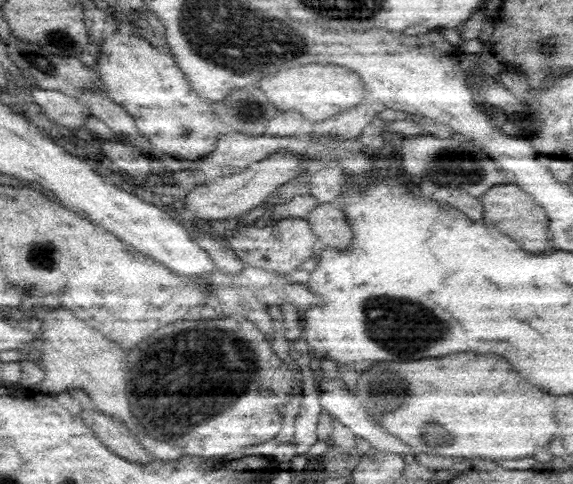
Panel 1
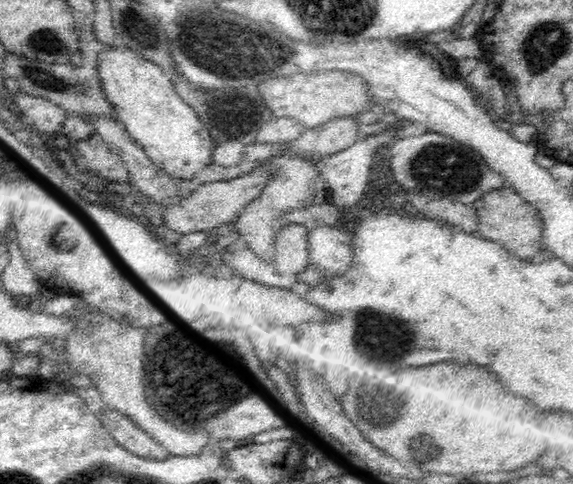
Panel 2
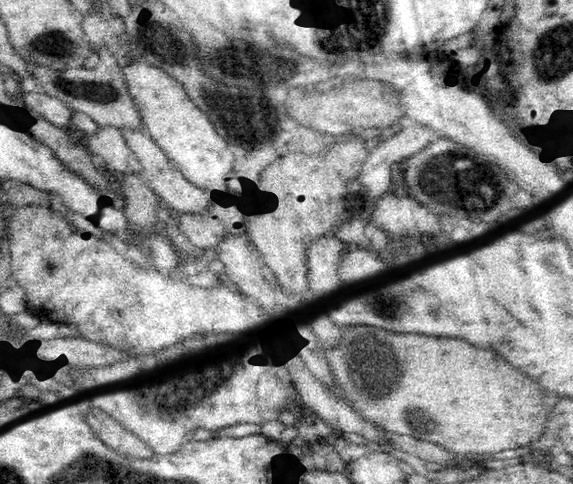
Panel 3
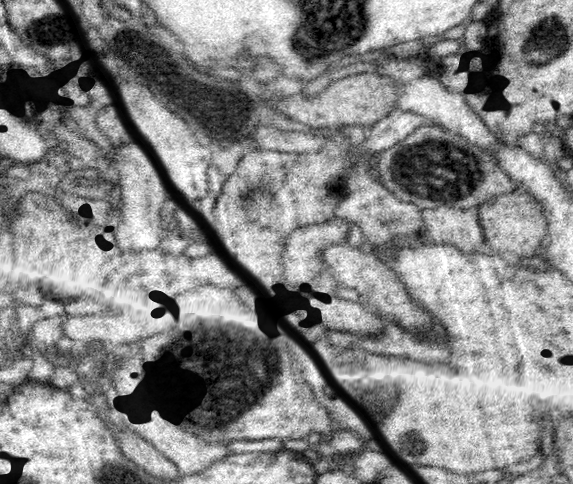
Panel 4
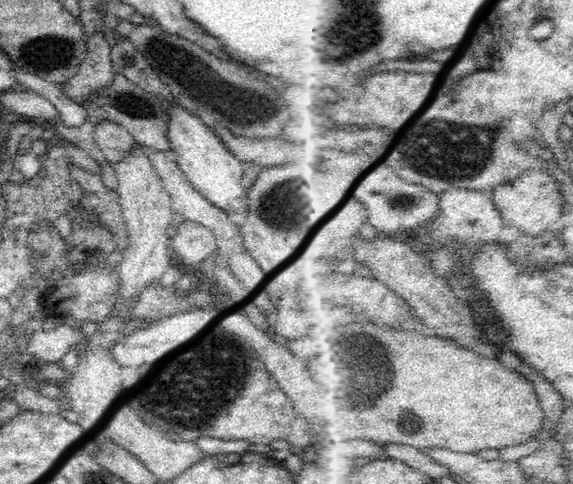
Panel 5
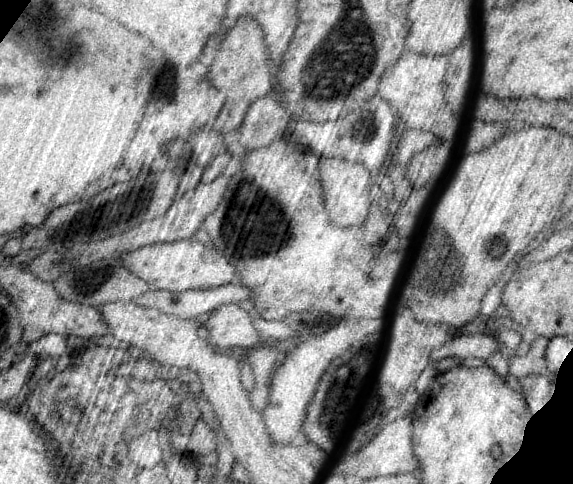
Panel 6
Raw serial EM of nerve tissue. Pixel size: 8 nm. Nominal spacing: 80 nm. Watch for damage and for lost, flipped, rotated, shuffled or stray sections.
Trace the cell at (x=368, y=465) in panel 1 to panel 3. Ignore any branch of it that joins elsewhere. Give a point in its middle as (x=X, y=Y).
(x=382, y=482)

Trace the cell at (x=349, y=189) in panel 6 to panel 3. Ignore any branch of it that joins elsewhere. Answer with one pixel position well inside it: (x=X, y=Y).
(x=325, y=283)

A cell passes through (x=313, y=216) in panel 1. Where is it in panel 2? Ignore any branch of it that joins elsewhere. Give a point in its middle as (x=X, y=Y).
(x=330, y=250)

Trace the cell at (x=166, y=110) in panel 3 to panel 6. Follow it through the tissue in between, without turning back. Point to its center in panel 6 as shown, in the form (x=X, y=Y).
(x=175, y=266)

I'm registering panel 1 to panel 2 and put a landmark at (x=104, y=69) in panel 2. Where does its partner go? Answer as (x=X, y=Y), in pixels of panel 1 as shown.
(x=114, y=64)

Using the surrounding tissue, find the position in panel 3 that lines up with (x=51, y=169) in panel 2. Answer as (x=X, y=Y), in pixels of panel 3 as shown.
(x=72, y=164)

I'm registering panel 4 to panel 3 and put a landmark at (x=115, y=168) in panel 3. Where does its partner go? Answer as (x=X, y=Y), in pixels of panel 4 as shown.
(x=118, y=149)

